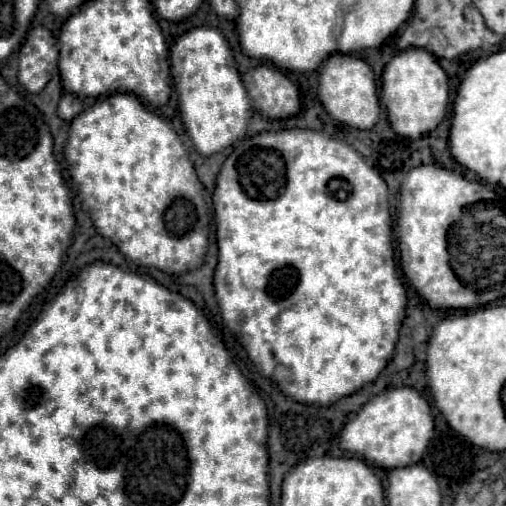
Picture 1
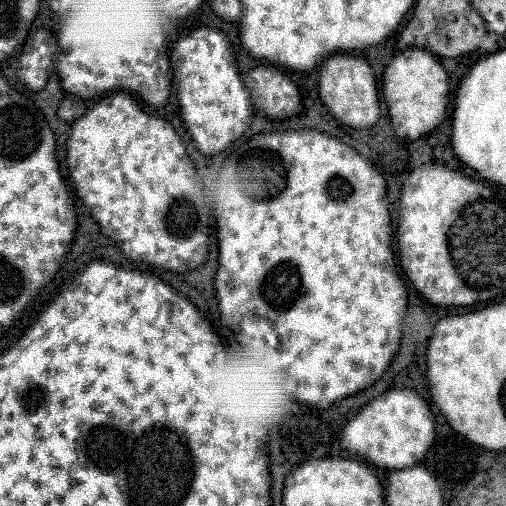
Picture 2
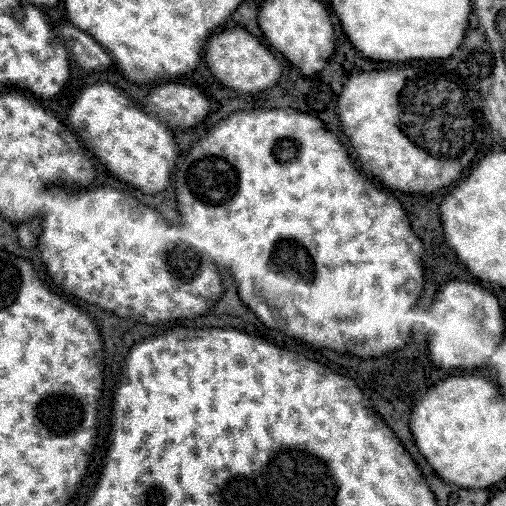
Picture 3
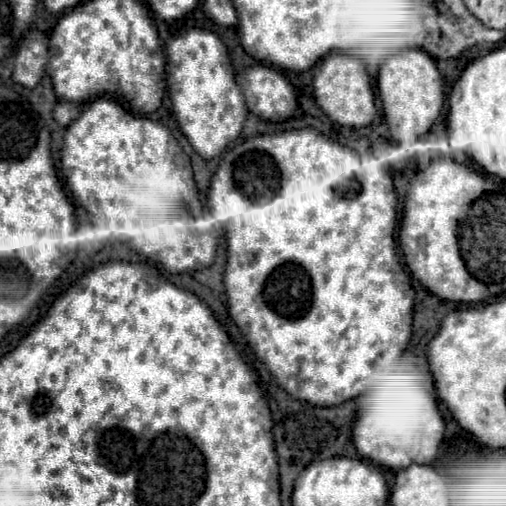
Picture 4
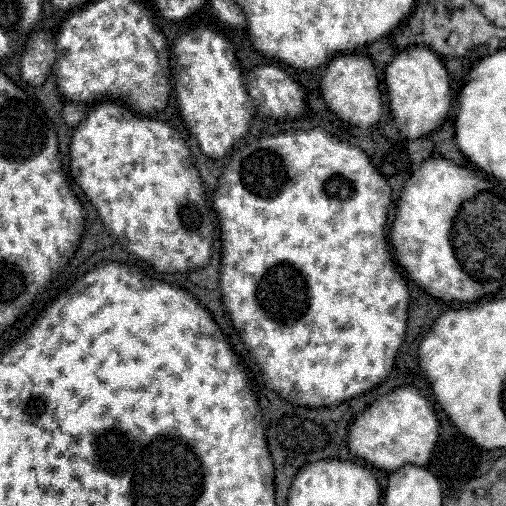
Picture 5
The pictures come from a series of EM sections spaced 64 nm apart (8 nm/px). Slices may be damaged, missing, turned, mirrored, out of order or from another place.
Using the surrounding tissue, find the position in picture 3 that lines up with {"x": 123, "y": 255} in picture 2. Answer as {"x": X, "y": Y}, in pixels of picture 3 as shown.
{"x": 150, "y": 327}

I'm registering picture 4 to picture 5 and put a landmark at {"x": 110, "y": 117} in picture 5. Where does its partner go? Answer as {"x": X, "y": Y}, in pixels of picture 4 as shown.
{"x": 103, "y": 118}

